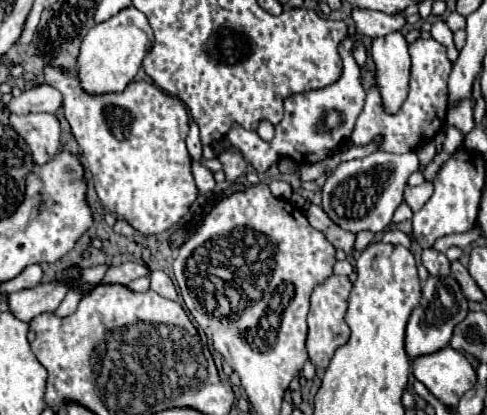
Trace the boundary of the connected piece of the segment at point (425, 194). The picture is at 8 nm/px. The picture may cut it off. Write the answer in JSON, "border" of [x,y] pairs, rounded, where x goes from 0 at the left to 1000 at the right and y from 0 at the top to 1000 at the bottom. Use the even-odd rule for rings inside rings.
{"border":[[[832,448],[832,467],[828,467],[828,487],[848,506],[864,506],[864,496],[885,477],[885,448]]]}

